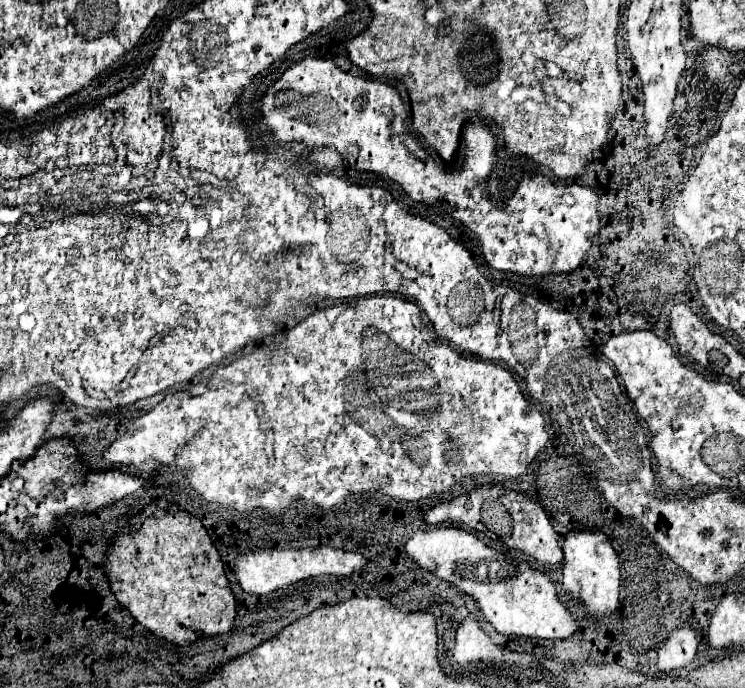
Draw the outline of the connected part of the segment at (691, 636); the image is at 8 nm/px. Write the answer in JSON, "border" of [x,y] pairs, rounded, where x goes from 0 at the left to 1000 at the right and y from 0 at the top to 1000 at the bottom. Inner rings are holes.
{"border":[[[915,907],[913,913],[902,916],[889,933],[889,939],[883,942],[883,974],[902,977],[902,974],[921,971],[932,956],[937,936],[940,927],[932,910]]]}

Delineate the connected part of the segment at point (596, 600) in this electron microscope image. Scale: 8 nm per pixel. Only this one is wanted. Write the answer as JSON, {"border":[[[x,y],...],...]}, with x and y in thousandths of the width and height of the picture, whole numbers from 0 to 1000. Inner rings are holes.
{"border":[[[765,770],[757,782],[757,858],[770,869],[779,869],[797,895],[811,895],[824,890],[831,878],[832,818],[827,799],[808,773],[792,770]]]}

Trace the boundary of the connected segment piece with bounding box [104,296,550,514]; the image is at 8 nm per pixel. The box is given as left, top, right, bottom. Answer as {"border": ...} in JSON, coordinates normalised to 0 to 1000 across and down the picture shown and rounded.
{"border":[[[483,430],[470,433],[462,439],[454,439],[438,451],[427,451],[416,456],[413,462],[403,465],[397,474],[384,480],[379,500],[370,506],[346,506],[344,512],[314,523],[306,532],[295,532],[282,549],[266,555],[255,567],[244,567],[236,573],[223,576],[207,596],[201,596],[196,605],[185,610],[185,622],[169,631],[161,642],[153,642],[142,657],[140,669],[145,674],[166,674],[166,677],[148,677],[158,680],[164,686],[180,686],[188,683],[196,672],[212,669],[220,677],[234,677],[250,683],[252,706],[274,718],[274,727],[290,730],[303,738],[314,738],[322,747],[333,744],[333,738],[349,738],[352,735],[373,735],[373,738],[392,738],[397,735],[397,724],[408,724],[411,730],[419,730],[430,735],[432,741],[440,741],[459,730],[467,718],[481,715],[502,715],[505,709],[513,718],[521,718],[532,727],[565,727],[574,724],[585,715],[593,715],[604,709],[617,695],[634,692],[634,689],[671,689],[682,695],[698,692],[709,674],[719,666],[719,660],[730,651],[730,645],[738,640],[733,622],[730,622],[730,605],[725,596],[703,576],[695,552],[690,544],[671,532],[660,529],[655,523],[634,523],[623,520],[620,515],[609,512],[599,497],[591,497],[583,488],[580,474],[569,471],[569,465],[561,465],[561,445],[550,436],[532,433],[532,430]]]}

